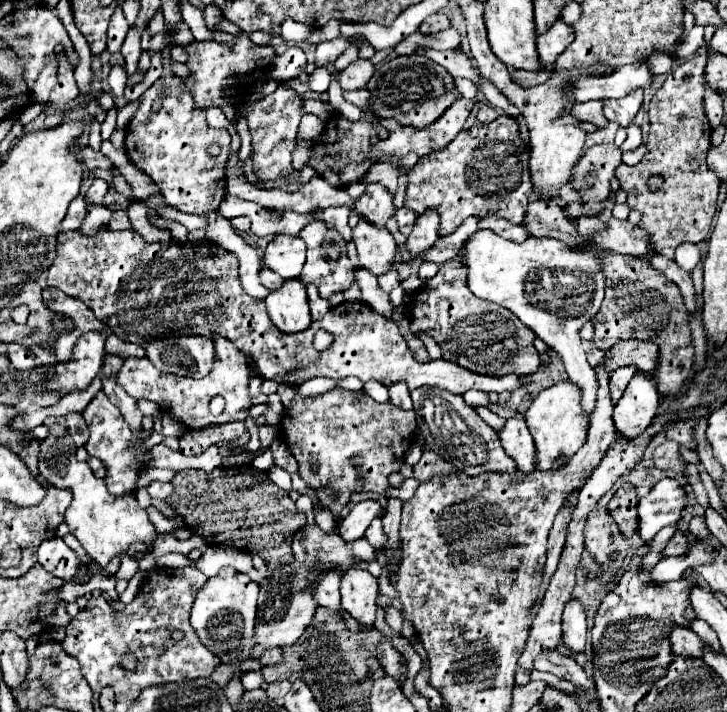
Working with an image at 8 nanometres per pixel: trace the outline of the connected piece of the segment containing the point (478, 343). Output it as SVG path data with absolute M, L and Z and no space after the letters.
M458 260L440 264L440 272L414 294L410 304L412 330L428 332L444 350L444 360L456 362L470 372L488 376L526 376L538 370L534 332L530 332L512 312L492 302L478 300L466 288L466 268Z

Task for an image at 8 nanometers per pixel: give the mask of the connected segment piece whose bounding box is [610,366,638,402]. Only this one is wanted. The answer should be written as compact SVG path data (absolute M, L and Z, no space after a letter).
M624 366L624 368L618 368L612 372L610 376L610 394L612 394L612 400L618 402L622 398L622 392L626 390L626 384L632 380L632 376L638 372L638 368L630 368L630 366Z

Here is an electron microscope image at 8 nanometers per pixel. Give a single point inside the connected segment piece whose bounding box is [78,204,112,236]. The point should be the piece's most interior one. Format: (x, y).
(98, 216)

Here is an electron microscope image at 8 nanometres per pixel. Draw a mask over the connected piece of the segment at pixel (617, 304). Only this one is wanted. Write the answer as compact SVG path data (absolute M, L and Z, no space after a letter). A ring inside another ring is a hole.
M606 252L602 256L606 276L606 296L598 316L594 316L594 342L600 350L610 350L618 340L644 338L660 348L660 364L654 372L658 390L664 396L676 398L682 392L684 380L694 376L694 346L688 326L688 310L684 308L680 288L662 276L648 262Z

